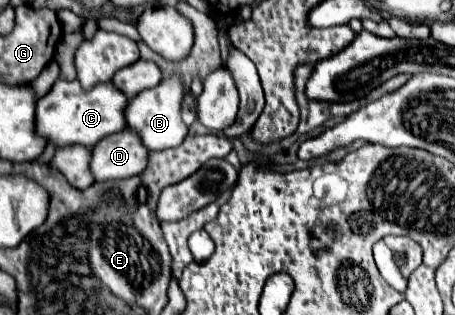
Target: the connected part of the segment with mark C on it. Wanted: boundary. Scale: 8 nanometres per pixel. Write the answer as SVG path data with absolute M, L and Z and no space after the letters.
M59 79L55 81L53 89L37 103L37 131L57 147L77 143L93 149L95 143L99 143L99 139L119 133L127 127L125 121L127 103L129 99L125 97L125 93L119 91L113 83L97 83L93 85L93 89L85 91L77 79L75 81Z

